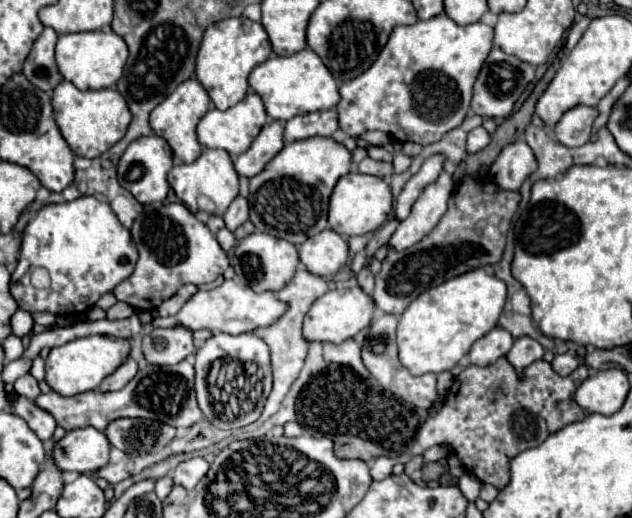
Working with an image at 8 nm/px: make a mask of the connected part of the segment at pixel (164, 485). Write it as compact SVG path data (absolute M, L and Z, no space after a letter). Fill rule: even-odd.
M163 476L163 478L159 478L157 484L155 484L155 494L163 500L163 498L171 492L171 488L173 488L173 480L171 480L171 476Z

